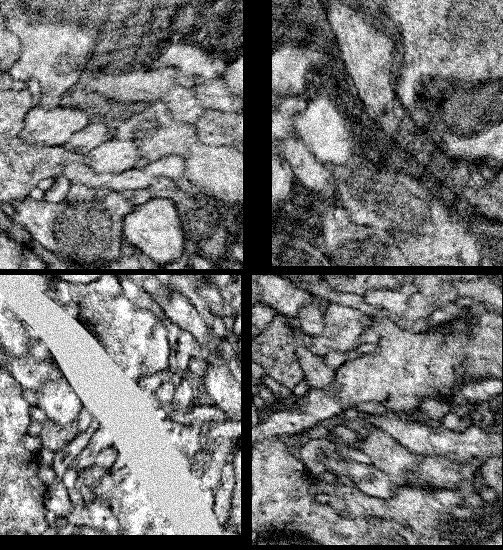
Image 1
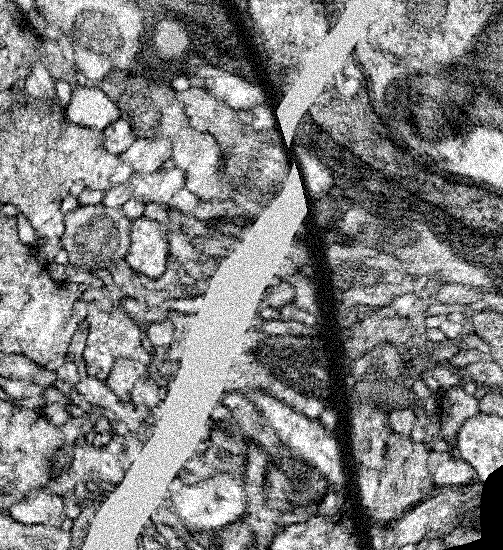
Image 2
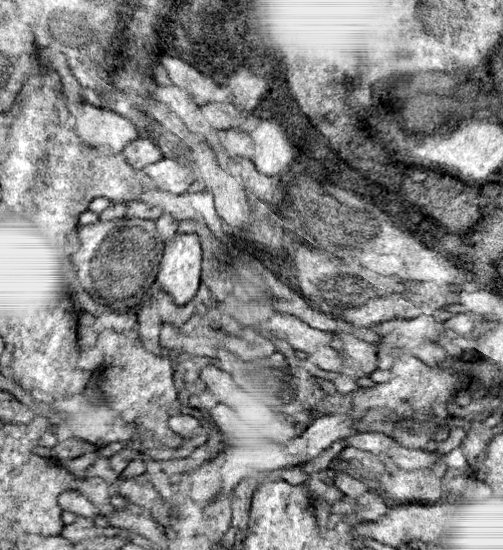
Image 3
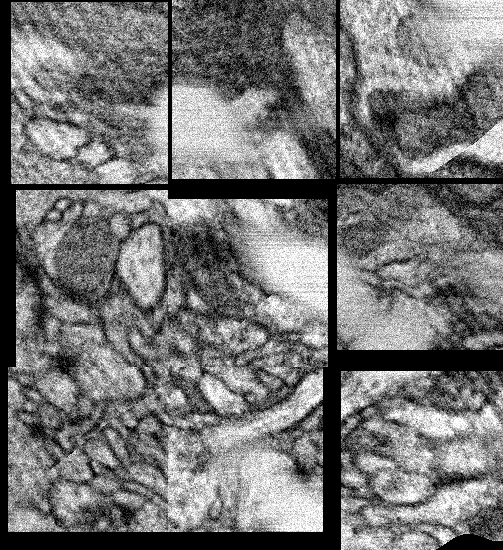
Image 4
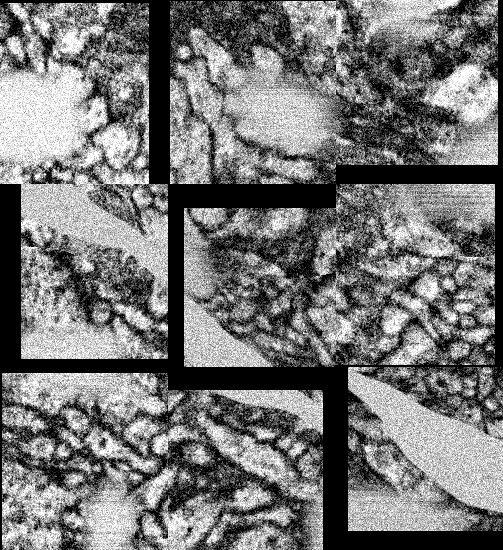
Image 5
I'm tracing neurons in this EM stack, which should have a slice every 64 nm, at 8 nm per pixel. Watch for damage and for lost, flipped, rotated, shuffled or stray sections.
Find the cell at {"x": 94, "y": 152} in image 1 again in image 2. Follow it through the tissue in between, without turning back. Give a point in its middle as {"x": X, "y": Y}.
{"x": 147, "y": 155}

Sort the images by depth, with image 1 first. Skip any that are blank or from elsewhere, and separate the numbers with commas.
1, 4, 3, 5, 2

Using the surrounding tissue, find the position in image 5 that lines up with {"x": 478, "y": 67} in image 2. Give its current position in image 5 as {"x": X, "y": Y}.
{"x": 473, "y": 10}

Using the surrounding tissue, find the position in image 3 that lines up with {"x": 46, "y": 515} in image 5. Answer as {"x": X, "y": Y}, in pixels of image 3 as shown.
{"x": 42, "y": 500}

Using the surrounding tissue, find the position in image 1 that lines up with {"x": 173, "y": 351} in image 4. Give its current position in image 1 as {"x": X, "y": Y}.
{"x": 210, "y": 282}

